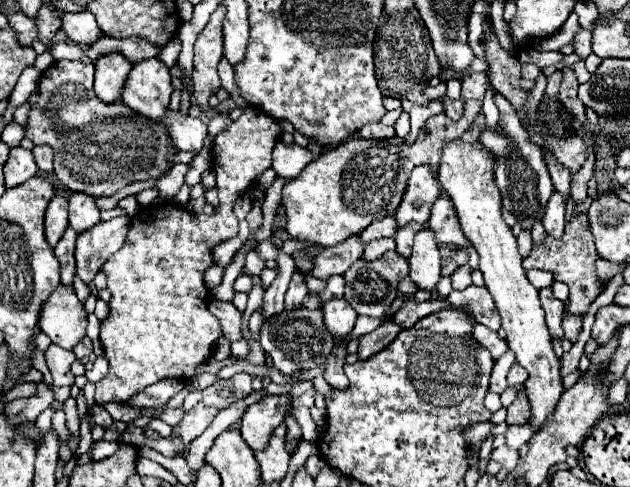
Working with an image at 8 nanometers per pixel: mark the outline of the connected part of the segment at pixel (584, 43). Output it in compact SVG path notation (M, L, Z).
M578 28L576 36L574 36L574 54L578 54L582 60L592 54L592 42L590 42L590 30L584 30L584 28Z

